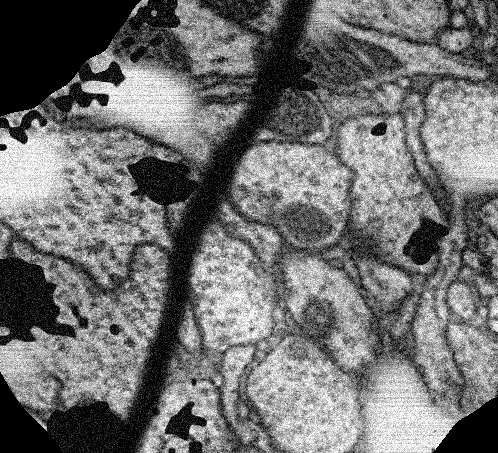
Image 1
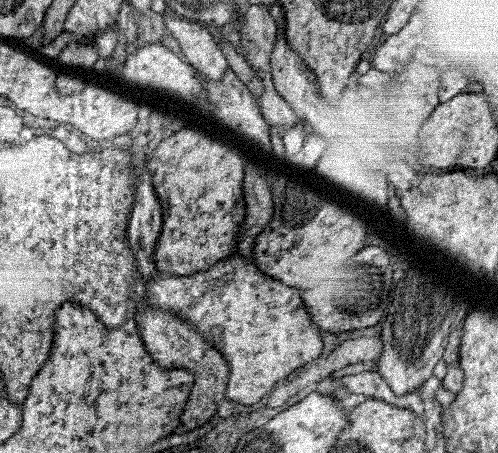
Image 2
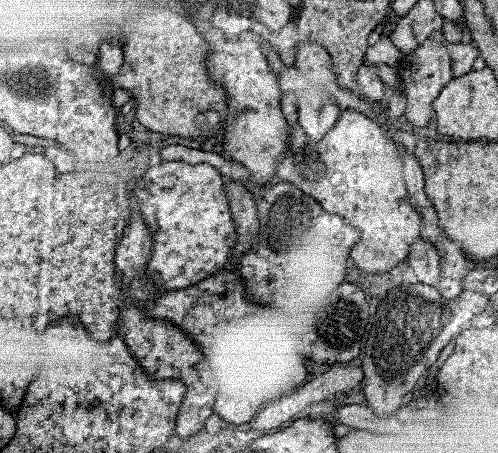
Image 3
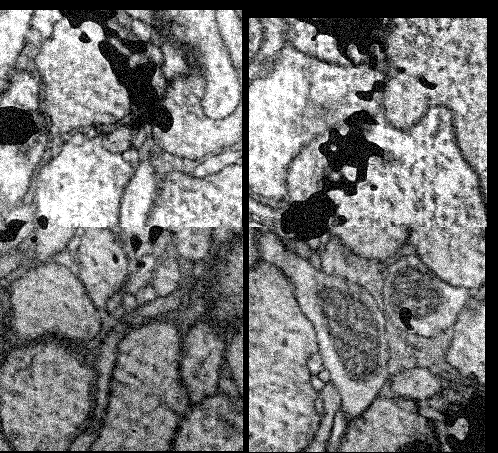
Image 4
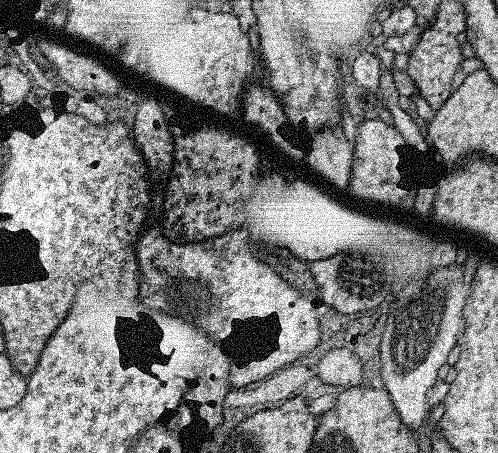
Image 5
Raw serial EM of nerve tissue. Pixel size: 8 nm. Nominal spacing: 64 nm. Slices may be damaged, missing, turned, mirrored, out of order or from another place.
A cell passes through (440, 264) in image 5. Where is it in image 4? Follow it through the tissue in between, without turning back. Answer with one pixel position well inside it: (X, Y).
(332, 264)

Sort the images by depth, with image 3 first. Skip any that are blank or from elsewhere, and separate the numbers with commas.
3, 2, 1, 4, 5

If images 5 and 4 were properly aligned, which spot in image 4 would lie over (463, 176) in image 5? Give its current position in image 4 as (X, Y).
(61, 365)

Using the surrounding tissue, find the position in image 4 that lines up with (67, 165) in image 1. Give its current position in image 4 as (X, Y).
(404, 226)

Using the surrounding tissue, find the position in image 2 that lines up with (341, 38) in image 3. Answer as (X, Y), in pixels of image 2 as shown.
(327, 64)

